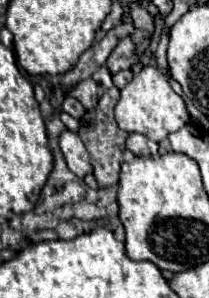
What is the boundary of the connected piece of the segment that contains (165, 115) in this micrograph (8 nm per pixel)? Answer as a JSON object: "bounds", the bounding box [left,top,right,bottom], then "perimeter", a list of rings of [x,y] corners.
{"bounds":[114,65,190,143],"perimeter":[[[152,65],[142,67],[142,71],[134,75],[134,79],[120,91],[120,101],[114,107],[114,117],[124,131],[142,133],[156,143],[166,139],[170,133],[182,129],[190,121],[184,99],[170,87],[162,71]]]}

